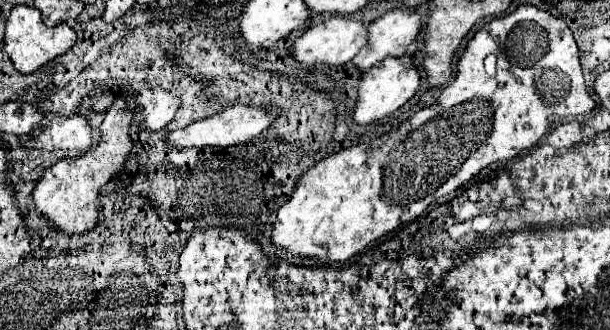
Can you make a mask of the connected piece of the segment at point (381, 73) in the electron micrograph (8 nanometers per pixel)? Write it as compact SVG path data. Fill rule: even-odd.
M400 56L400 58L386 58L382 64L376 64L366 72L358 86L358 102L354 106L354 120L358 124L372 124L384 116L390 116L394 110L398 110L402 104L406 104L420 86L420 72L412 62L412 56Z

